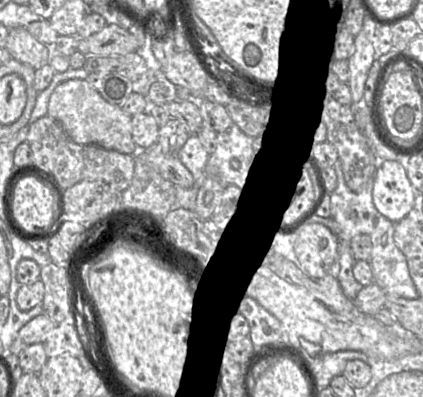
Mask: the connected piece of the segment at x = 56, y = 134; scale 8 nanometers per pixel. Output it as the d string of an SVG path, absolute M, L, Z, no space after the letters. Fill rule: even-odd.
M48 115L30 125L26 142L32 150L32 163L52 172L63 190L84 180L103 181L119 192L125 191L131 185L135 168L133 155L106 150L96 145L79 145L73 142L62 126Z

